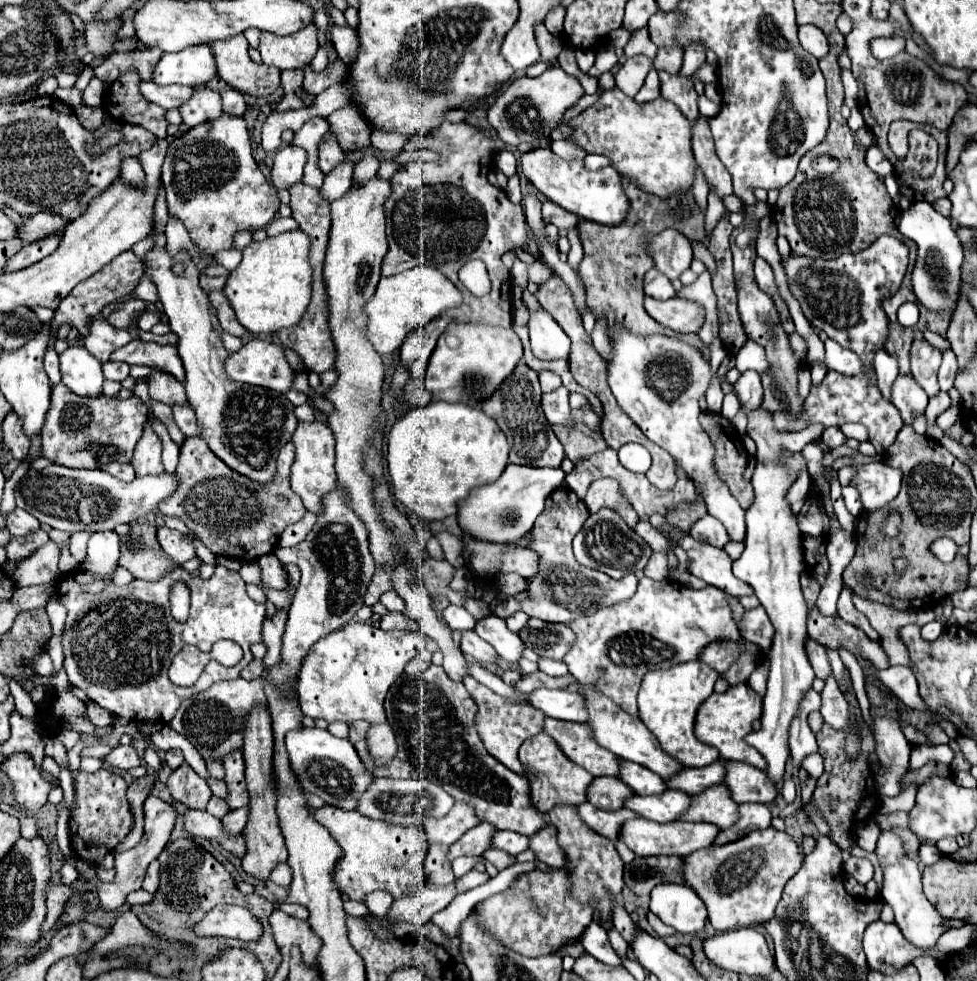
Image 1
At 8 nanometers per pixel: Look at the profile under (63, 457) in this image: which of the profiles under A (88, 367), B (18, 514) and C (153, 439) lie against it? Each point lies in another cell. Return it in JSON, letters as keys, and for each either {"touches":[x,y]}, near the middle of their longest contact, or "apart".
{"A":{"touches":[77,394]},"B":"apart","C":{"touches":[138,439]}}

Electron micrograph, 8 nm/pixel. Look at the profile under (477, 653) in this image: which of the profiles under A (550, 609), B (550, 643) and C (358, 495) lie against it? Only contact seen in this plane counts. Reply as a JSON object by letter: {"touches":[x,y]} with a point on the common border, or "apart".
{"A":"apart","B":"apart","C":{"touches":[461,651]}}

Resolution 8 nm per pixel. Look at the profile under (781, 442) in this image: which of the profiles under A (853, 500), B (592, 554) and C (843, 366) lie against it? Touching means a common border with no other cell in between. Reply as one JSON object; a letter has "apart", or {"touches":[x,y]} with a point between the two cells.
{"A":"apart","B":"apart","C":"apart"}

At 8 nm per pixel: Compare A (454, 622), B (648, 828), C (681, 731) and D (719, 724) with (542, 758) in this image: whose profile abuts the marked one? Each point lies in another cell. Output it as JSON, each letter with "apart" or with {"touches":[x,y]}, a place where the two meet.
{"A":"apart","B":"apart","C":"apart","D":"apart"}

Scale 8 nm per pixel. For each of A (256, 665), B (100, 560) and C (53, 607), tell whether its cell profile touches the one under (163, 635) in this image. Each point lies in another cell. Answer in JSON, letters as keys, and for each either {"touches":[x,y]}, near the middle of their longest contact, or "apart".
{"A":{"touches":[244,667]},"B":{"touches":[93,581]},"C":{"touches":[66,613]}}

